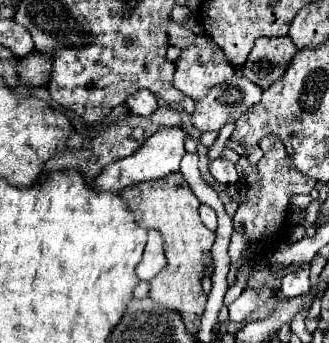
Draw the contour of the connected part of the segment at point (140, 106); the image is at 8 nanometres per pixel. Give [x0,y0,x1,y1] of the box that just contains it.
[127,90,157,116]

